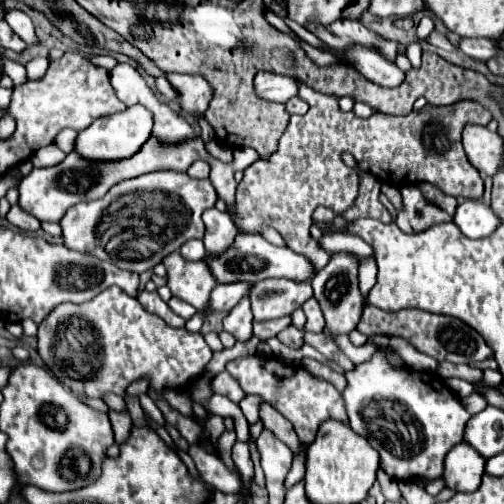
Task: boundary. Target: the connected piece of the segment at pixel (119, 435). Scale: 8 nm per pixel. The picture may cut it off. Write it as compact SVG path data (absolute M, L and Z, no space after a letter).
M109 411L109 419L111 419L111 425L113 425L113 431L115 431L115 443L123 443L129 435L129 429L131 429L131 417L129 413L119 413L119 411Z

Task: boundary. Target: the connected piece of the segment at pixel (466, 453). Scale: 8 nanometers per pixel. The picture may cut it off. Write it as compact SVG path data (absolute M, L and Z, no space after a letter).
M459 443L445 457L445 471L443 471L445 487L455 493L477 491L477 487L481 485L483 467L485 459L477 455L477 451L467 443Z

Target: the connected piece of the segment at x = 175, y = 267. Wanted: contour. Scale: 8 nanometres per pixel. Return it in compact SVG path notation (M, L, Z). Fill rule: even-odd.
M179 251L169 253L163 259L163 265L167 269L167 285L171 293L203 313L209 293L215 287L209 265L205 261L185 261Z

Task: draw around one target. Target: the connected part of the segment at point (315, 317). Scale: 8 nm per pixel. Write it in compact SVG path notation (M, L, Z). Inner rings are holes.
M313 297L307 299L307 301L303 303L303 311L305 311L305 315L307 315L305 331L313 331L313 333L323 331L325 319L323 319L323 315L321 315L321 307L317 307L317 299L313 299Z

